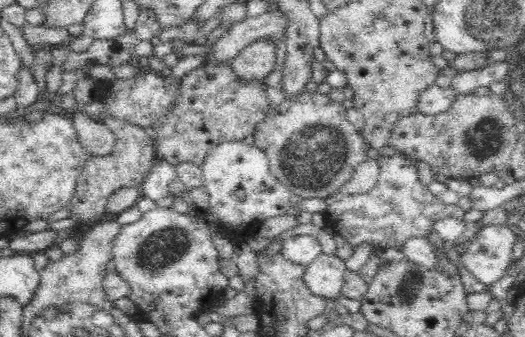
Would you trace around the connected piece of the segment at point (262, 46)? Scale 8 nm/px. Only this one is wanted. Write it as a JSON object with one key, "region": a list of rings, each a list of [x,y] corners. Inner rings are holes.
{"region":[[[268,38],[247,45],[230,62],[233,77],[239,85],[264,83],[275,63],[275,45]]]}

